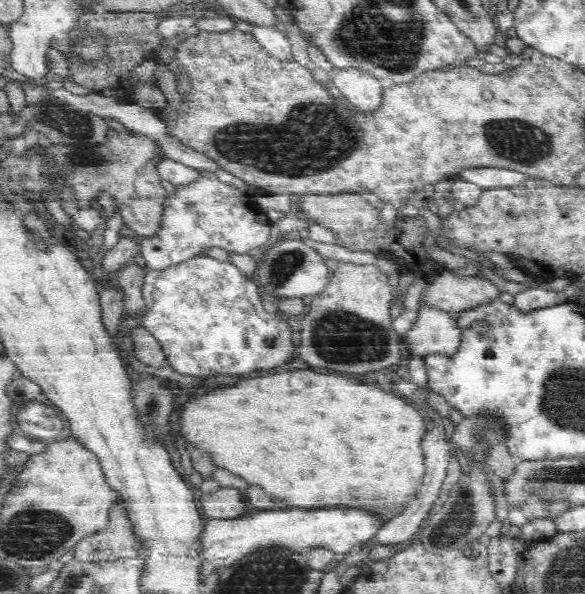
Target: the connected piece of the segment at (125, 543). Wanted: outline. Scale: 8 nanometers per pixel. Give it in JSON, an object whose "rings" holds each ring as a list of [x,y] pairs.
{"rings":[[[123,504],[112,505],[108,525],[94,535],[81,539],[73,548],[74,561],[107,562],[139,557],[142,546],[128,522]]]}

